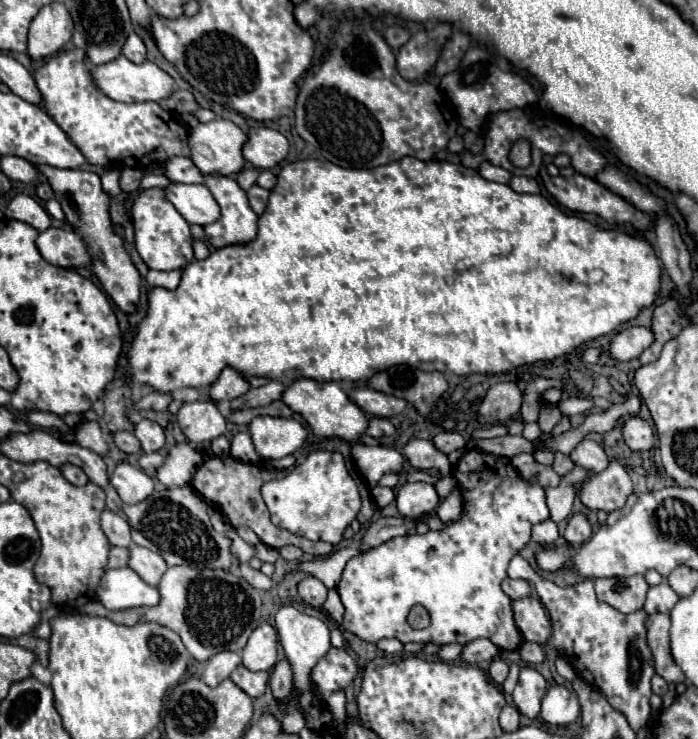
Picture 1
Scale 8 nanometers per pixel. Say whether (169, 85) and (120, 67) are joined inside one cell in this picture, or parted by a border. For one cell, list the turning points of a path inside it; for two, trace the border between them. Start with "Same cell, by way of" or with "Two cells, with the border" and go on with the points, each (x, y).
Same cell, by way of (145, 73)

